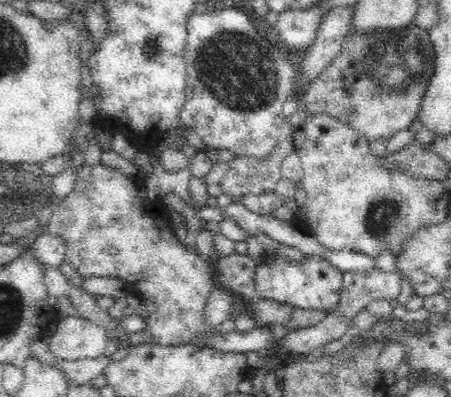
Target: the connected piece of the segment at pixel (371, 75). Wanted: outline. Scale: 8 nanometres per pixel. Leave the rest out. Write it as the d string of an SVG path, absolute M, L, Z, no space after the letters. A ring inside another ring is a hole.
M414 22L401 28L379 29L379 31L350 31L343 37L341 52L329 67L311 84L303 101L311 114L328 115L357 131L367 141L389 139L398 131L411 127L419 113L421 99L429 85L435 60L433 44L429 34Z

